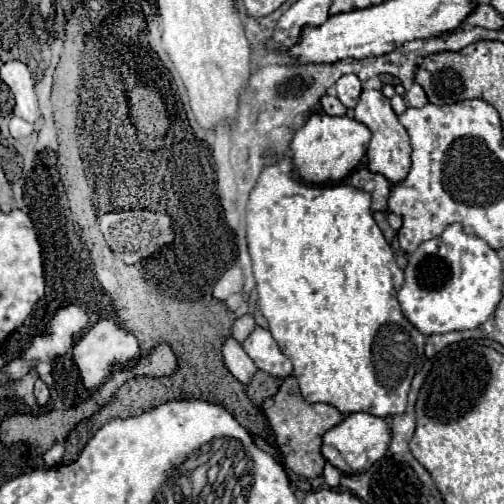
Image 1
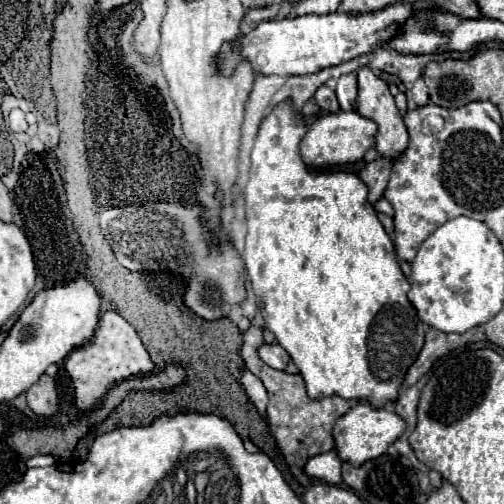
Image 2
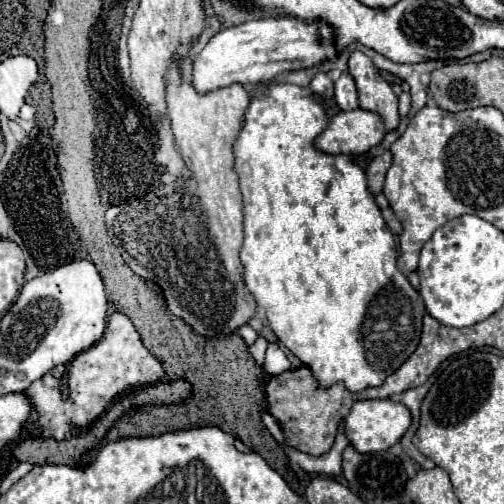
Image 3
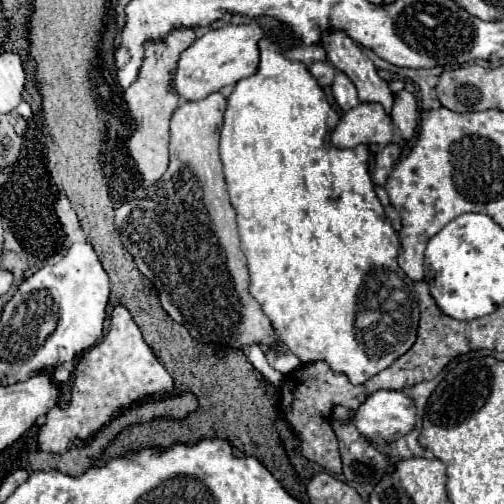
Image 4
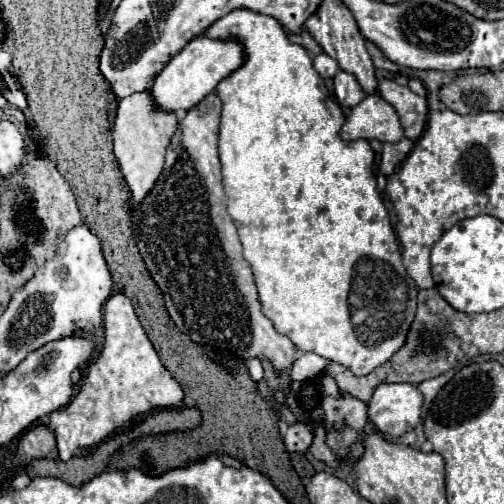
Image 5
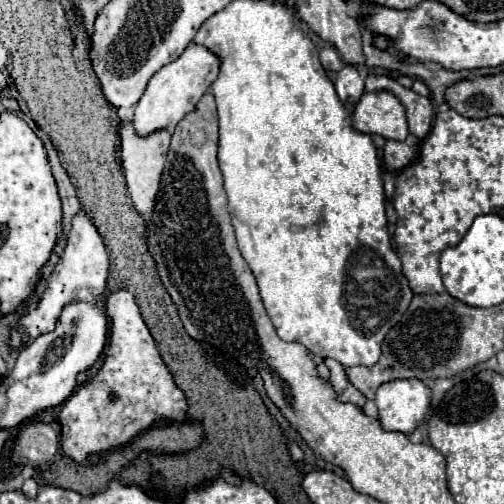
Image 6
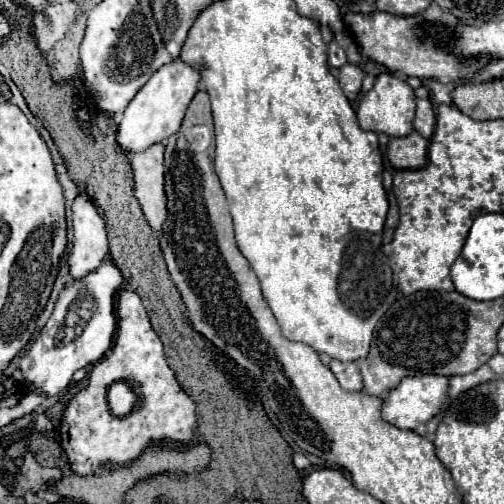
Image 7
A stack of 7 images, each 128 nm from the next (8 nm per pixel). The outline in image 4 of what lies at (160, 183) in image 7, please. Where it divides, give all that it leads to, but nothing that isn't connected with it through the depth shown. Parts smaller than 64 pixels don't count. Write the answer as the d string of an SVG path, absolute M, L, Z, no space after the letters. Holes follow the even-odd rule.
M178 28L178 30L172 30L164 40L148 42L140 74L138 74L136 82L128 90L124 90L124 100L128 104L130 116L136 122L134 132L128 138L124 138L124 146L130 154L130 158L134 160L134 168L142 178L143 187L149 187L160 180L160 176L168 168L168 138L170 138L168 122L170 122L174 110L180 106L180 98L172 90L172 72L176 68L180 54L194 40L196 40L194 30Z

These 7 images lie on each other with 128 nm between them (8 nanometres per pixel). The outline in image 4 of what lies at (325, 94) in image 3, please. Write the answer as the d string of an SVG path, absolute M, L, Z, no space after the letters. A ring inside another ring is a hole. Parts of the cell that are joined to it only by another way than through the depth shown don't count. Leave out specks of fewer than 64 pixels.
M328 60L326 62L314 62L310 66L310 72L318 80L320 86L330 86L332 80L334 80L334 76L336 76L336 70L334 70L334 66Z

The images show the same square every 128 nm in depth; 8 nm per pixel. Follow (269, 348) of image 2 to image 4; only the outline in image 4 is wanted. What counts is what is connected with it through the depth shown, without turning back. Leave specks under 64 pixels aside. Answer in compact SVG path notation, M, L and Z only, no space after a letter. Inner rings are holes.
M272 348L266 352L266 358L268 358L268 364L272 368L280 370L282 374L290 374L292 370L296 370L302 364L294 354L280 354L280 352L272 350Z

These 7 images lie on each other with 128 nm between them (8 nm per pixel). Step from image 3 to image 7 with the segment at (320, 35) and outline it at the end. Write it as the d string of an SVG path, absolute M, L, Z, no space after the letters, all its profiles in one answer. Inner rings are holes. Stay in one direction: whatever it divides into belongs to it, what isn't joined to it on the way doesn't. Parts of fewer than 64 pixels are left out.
M180 58L172 60L170 64L162 66L158 72L154 72L152 78L130 100L128 108L122 114L122 120L118 122L116 142L120 144L120 148L126 154L144 152L152 144L166 142L174 132L178 132L184 112L198 90L198 82L200 82L200 72L196 68L184 64Z

